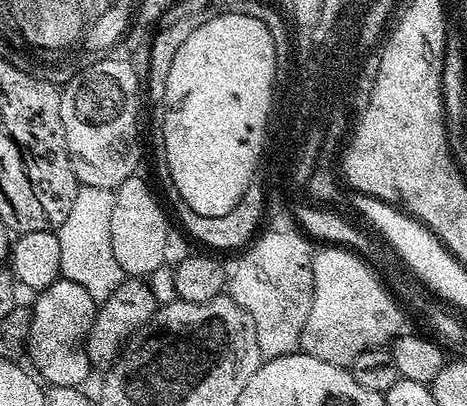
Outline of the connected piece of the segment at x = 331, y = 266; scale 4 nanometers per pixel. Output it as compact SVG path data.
M344 247L322 248L326 249L317 248L312 254L316 290L300 349L326 363L348 367L362 351L395 341L405 328L404 313L384 290L385 282L361 256Z

